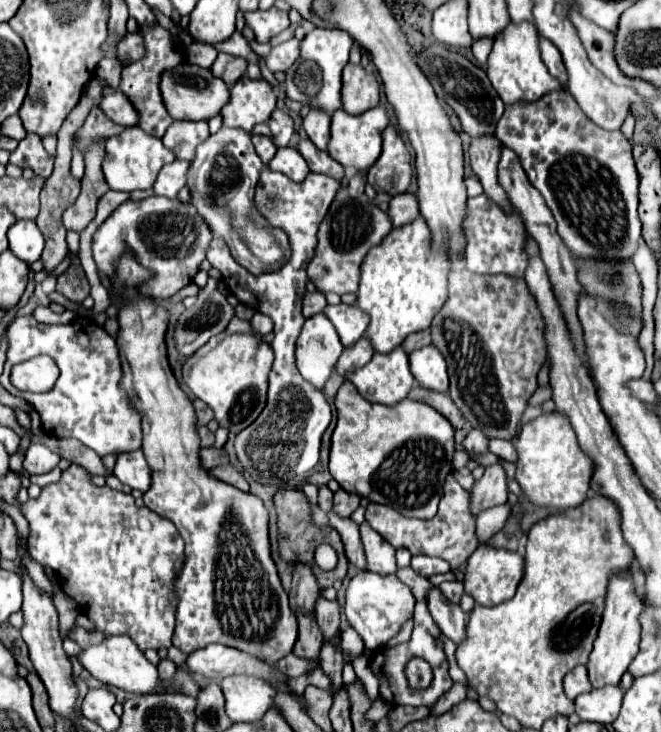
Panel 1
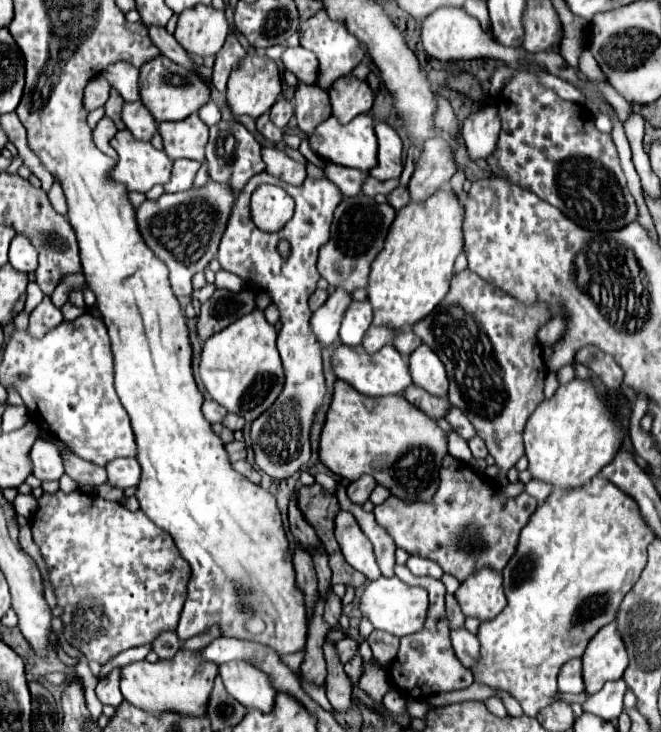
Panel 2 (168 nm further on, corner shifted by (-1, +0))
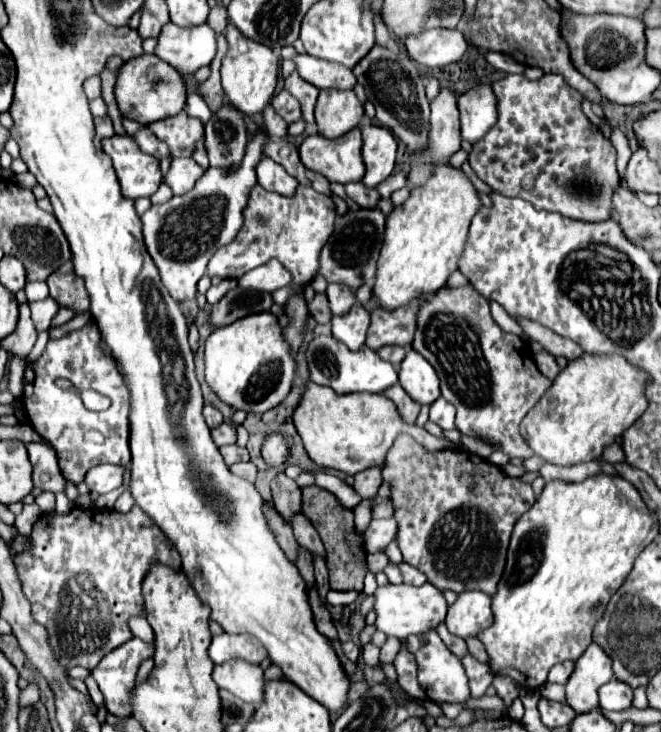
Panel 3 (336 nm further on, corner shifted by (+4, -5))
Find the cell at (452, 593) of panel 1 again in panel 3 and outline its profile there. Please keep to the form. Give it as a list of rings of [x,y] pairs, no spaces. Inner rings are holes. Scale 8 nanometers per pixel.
[[[441,624],[441,626],[437,628],[437,634],[441,636],[441,640],[445,642],[445,646],[447,646],[457,658],[467,656],[467,644],[465,644],[465,640],[461,640],[459,636],[453,636],[453,634],[445,628],[445,624]]]

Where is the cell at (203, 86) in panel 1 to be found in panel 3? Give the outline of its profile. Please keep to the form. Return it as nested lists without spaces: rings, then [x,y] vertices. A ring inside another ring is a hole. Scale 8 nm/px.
[[[141,54],[137,58],[131,58],[123,62],[123,66],[117,72],[115,100],[117,100],[119,112],[125,118],[137,120],[145,126],[179,114],[185,108],[185,98],[187,98],[187,88],[183,78],[177,74],[177,70],[173,70],[155,54]]]

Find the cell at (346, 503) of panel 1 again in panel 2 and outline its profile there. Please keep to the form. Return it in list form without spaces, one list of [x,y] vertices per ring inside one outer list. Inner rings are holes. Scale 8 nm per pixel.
[[[362,475],[360,479],[356,479],[356,481],[352,481],[352,483],[348,485],[346,493],[348,493],[348,499],[350,499],[352,503],[362,505],[364,501],[368,501],[368,497],[370,497],[370,493],[372,493],[374,487],[376,487],[374,479],[370,479],[370,475]]]

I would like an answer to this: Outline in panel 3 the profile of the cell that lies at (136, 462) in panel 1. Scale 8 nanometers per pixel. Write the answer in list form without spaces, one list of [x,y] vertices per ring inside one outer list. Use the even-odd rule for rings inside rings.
[[[101,464],[101,466],[93,466],[85,474],[83,482],[87,484],[89,492],[93,492],[93,494],[107,494],[123,484],[123,474],[125,474],[123,466]]]

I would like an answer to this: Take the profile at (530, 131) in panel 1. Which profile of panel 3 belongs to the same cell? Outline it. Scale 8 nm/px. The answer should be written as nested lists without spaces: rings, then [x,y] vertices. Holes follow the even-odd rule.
[[[507,74],[505,78],[493,82],[493,92],[497,96],[497,122],[495,126],[473,144],[469,154],[469,164],[473,172],[495,192],[521,198],[537,210],[559,212],[573,220],[603,222],[609,220],[613,212],[611,192],[619,184],[619,174],[615,168],[615,148],[597,126],[589,122],[583,114],[581,104],[585,96],[571,88],[563,76],[543,74],[539,80],[531,82],[523,74]]]

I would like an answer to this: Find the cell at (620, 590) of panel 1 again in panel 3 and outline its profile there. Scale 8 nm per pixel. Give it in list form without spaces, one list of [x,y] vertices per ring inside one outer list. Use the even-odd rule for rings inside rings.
[[[593,642],[575,662],[575,670],[567,682],[567,704],[577,712],[589,712],[599,706],[597,690],[613,680],[609,656]]]

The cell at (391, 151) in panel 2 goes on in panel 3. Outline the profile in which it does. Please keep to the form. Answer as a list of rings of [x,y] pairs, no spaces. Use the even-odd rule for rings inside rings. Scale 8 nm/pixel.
[[[363,124],[361,136],[363,136],[361,156],[365,164],[363,184],[377,186],[393,172],[397,140],[393,132],[389,132],[383,126],[375,126],[375,124]]]

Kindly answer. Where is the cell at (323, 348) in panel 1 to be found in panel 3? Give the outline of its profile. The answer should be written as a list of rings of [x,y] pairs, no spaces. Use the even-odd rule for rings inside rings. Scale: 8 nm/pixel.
[[[329,284],[327,298],[329,298],[333,314],[347,314],[351,310],[351,306],[357,302],[353,290],[347,288],[345,284]]]

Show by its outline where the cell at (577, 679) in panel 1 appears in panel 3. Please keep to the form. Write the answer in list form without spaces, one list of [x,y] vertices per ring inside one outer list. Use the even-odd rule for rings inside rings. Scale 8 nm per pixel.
[[[567,660],[567,662],[561,662],[561,664],[555,664],[549,672],[549,682],[555,682],[555,684],[567,684],[569,676],[573,672],[573,662]]]

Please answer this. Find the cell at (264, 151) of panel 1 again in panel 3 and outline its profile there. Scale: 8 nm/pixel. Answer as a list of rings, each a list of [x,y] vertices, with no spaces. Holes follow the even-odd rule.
[[[267,104],[265,110],[263,110],[263,122],[265,122],[265,128],[267,128],[271,140],[281,140],[281,138],[287,136],[289,124],[273,110],[271,104]]]

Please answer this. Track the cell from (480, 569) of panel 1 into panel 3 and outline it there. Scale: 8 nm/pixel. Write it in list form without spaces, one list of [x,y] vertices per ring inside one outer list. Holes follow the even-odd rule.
[[[469,590],[459,594],[459,600],[449,606],[445,618],[447,630],[459,638],[477,636],[493,624],[491,598],[485,592]]]

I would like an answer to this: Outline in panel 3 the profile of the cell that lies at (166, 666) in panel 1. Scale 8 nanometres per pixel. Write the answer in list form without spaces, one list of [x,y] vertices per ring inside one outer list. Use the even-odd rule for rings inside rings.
[[[135,616],[135,618],[129,618],[129,628],[133,632],[133,636],[145,640],[145,642],[153,642],[155,636],[153,636],[153,628],[149,626],[149,622],[143,618],[143,616]]]

